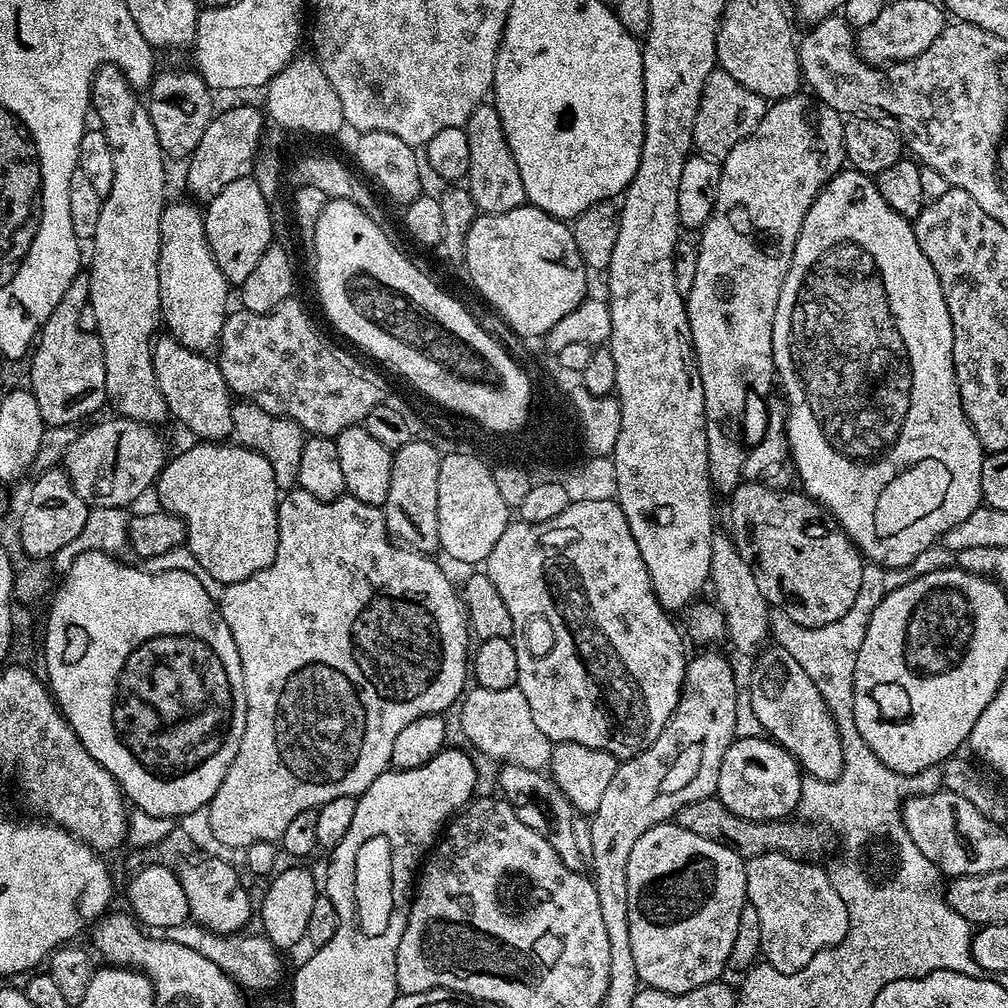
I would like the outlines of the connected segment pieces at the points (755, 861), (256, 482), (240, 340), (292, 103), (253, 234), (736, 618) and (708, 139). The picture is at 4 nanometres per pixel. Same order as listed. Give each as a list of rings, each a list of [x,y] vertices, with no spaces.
[[[759,852],[757,856],[747,857],[744,873],[746,874],[747,903],[758,910],[758,926],[762,930],[760,951],[765,961],[775,961],[781,970],[797,970],[806,966],[826,948],[833,948],[845,937],[848,929],[848,915],[838,890],[830,882],[827,871],[819,868],[819,863],[797,860],[784,852]]]
[[[196,442],[193,445],[173,460],[171,457],[156,479],[154,493],[160,499],[159,507],[184,519],[188,531],[186,548],[192,551],[193,558],[200,563],[199,571],[209,581],[217,580],[220,586],[242,582],[274,562],[278,550],[276,508],[280,505],[281,489],[276,487],[274,470],[270,470],[270,462],[266,462],[262,454],[235,442]]]
[[[289,298],[283,300],[274,310],[270,310],[266,314],[254,314],[253,312],[246,312],[243,310],[229,311],[228,317],[224,319],[224,325],[220,331],[220,339],[218,341],[218,349],[220,348],[220,356],[218,355],[218,363],[222,370],[222,378],[226,378],[226,386],[232,391],[233,397],[240,400],[248,400],[252,404],[262,406],[262,410],[266,410],[275,416],[284,416],[287,420],[298,422],[305,433],[314,436],[331,436],[335,437],[342,430],[347,428],[357,427],[364,419],[366,414],[370,414],[370,410],[374,410],[374,406],[385,403],[386,396],[384,396],[384,380],[372,368],[367,368],[362,361],[359,360],[359,355],[351,356],[347,352],[349,349],[343,343],[335,344],[318,325],[312,321],[312,316],[303,308],[302,305],[296,301],[296,298]]]
[[[297,55],[269,81],[266,87],[266,112],[271,123],[273,120],[280,127],[292,132],[305,132],[308,136],[332,136],[339,128],[345,127],[342,102],[338,102],[338,94],[334,94],[330,78],[326,78],[326,74],[320,69],[319,60],[308,56]]]
[[[243,176],[218,198],[214,198],[203,209],[206,226],[206,242],[214,254],[214,262],[218,262],[218,270],[228,279],[229,285],[238,286],[246,282],[250,270],[258,266],[258,258],[266,254],[266,250],[274,242],[272,234],[272,211],[268,208],[266,198],[262,198],[262,190],[258,182],[251,176]]]
[[[716,530],[712,533],[710,574],[708,578],[710,581],[710,592],[712,588],[713,594],[716,595],[716,597],[714,597],[714,603],[724,616],[724,627],[726,629],[727,639],[729,641],[732,639],[733,646],[744,656],[750,655],[749,657],[751,657],[753,654],[759,653],[761,649],[765,647],[766,641],[770,636],[768,626],[770,605],[762,598],[762,590],[758,590],[758,582],[754,582],[754,574],[750,570],[750,566],[742,558],[742,554],[738,554],[736,544],[727,531],[720,532],[720,530]]]
[[[723,70],[712,72],[710,78],[706,78],[706,86],[702,86],[698,114],[694,118],[692,143],[695,151],[713,158],[722,158],[759,126],[768,112],[768,106],[769,101],[754,94],[754,90],[746,90],[742,82],[734,82],[730,74]]]

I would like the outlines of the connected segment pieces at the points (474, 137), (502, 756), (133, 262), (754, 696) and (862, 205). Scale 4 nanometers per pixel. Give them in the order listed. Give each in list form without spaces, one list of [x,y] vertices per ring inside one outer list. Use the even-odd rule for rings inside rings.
[[[488,102],[479,104],[474,114],[470,114],[466,131],[470,142],[470,166],[466,187],[474,198],[477,209],[481,213],[493,216],[525,207],[528,199],[526,186],[522,186],[522,174],[518,170],[518,162],[514,162],[514,154],[510,154],[510,146],[502,130],[502,118],[498,118],[495,106]]]
[[[472,686],[463,693],[460,708],[460,728],[464,736],[484,756],[504,764],[517,764],[535,772],[547,769],[552,763],[553,741],[538,730],[530,714],[526,694],[520,688],[486,690]]]
[[[119,63],[103,64],[92,78],[92,94],[90,108],[100,121],[99,127],[110,142],[110,150],[114,154],[114,186],[110,186],[110,194],[102,202],[102,214],[98,214],[98,230],[94,230],[90,241],[92,247],[92,272],[87,273],[90,282],[88,302],[92,305],[97,328],[95,334],[102,344],[105,356],[105,390],[107,399],[116,403],[121,417],[126,420],[137,420],[143,424],[160,426],[170,413],[166,406],[166,398],[162,398],[162,390],[158,390],[158,378],[154,378],[154,362],[152,346],[157,335],[156,327],[162,324],[160,315],[160,227],[162,214],[166,207],[164,187],[168,184],[168,176],[164,173],[166,157],[158,142],[158,134],[154,130],[154,122],[150,122],[145,101],[138,97],[137,89],[126,75]]]
[[[779,646],[765,647],[755,660],[752,677],[748,680],[748,704],[752,707],[753,718],[771,739],[793,756],[811,779],[838,779],[844,765],[838,726],[818,694],[818,686],[810,682],[810,674],[798,666],[790,650]]]
[[[841,170],[814,198],[802,222],[802,230],[794,246],[794,258],[782,282],[782,294],[778,294],[778,310],[774,314],[772,331],[772,362],[779,383],[780,380],[784,383],[783,395],[788,410],[788,449],[792,452],[792,465],[796,468],[799,487],[804,495],[816,500],[836,519],[865,561],[888,570],[904,568],[915,562],[919,552],[926,551],[935,540],[937,543],[946,530],[950,530],[950,526],[962,522],[974,514],[976,508],[981,507],[980,483],[986,453],[960,401],[952,361],[950,310],[946,310],[946,298],[942,294],[938,274],[934,274],[930,258],[926,258],[926,254],[922,254],[922,246],[918,246],[913,221],[886,204],[886,198],[878,194],[876,181],[869,173]]]

